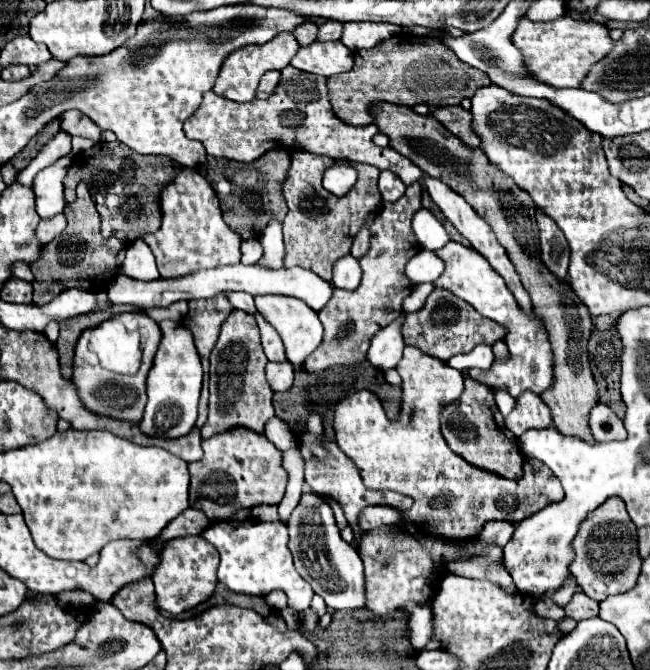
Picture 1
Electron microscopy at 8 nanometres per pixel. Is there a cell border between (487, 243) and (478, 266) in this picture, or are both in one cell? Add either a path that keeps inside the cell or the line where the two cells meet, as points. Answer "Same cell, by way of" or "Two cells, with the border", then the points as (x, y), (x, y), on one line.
Two cells, with the border (470, 246), (477, 250), (489, 262), (491, 268), (494, 268), (495, 272), (503, 278), (508, 291), (513, 294), (513, 298), (518, 304)

